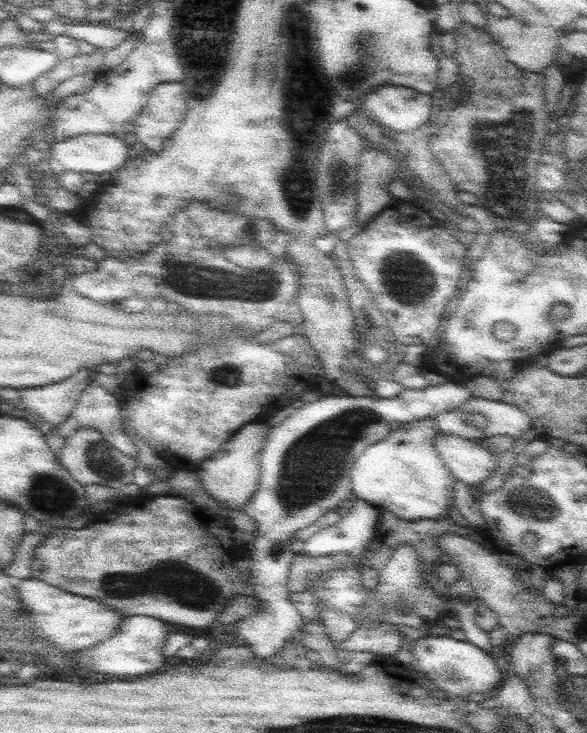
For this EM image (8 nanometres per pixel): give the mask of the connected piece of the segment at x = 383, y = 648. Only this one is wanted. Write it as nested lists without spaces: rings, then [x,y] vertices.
[[[381,619],[380,625],[374,628],[357,628],[346,641],[340,641],[340,643],[332,643],[337,650],[344,650],[346,652],[367,652],[378,655],[396,655],[400,652],[402,647],[403,633],[398,630],[399,625],[386,622]]]

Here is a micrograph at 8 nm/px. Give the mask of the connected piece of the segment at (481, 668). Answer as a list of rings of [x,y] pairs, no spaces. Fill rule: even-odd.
[[[431,635],[419,639],[412,644],[412,654],[421,673],[430,680],[430,685],[447,692],[451,697],[468,698],[472,692],[490,692],[492,688],[499,688],[504,674],[498,667],[498,659],[472,642],[458,641],[450,635]]]

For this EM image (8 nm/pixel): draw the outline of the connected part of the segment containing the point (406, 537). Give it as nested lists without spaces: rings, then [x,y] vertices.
[[[378,509],[378,512],[380,513],[379,532],[376,532],[376,535],[367,546],[367,549],[363,552],[361,561],[358,562],[357,569],[361,570],[362,568],[370,566],[381,571],[385,566],[387,566],[398,546],[409,544],[421,554],[421,568],[429,575],[430,586],[432,586],[434,590],[438,590],[438,592],[446,598],[446,596],[448,596],[446,583],[442,582],[442,579],[436,578],[436,576],[430,574],[433,566],[438,566],[448,562],[446,558],[447,554],[441,550],[437,540],[442,533],[458,533],[462,536],[468,536],[470,530],[466,530],[466,528],[462,528],[462,526],[456,524],[448,514],[444,518],[439,518],[438,520],[422,518],[420,520],[412,521],[397,517],[394,513],[388,510]]]

